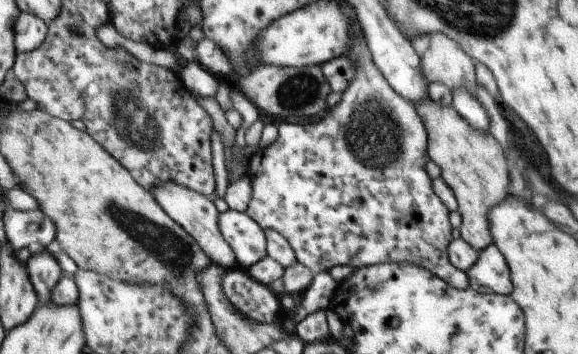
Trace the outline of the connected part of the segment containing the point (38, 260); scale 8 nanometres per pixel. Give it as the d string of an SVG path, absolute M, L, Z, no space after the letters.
M39 251L29 257L26 269L40 304L52 303L51 289L63 276L57 259L49 251Z

